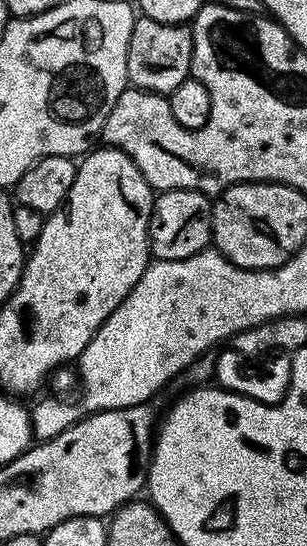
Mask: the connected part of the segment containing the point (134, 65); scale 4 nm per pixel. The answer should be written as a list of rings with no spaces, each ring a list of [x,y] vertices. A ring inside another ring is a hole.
[[[145,17],[135,18],[132,37],[128,45],[129,86],[142,91],[155,91],[162,97],[169,96],[186,79],[191,78],[190,58],[194,33],[189,26],[176,23],[161,23]]]

